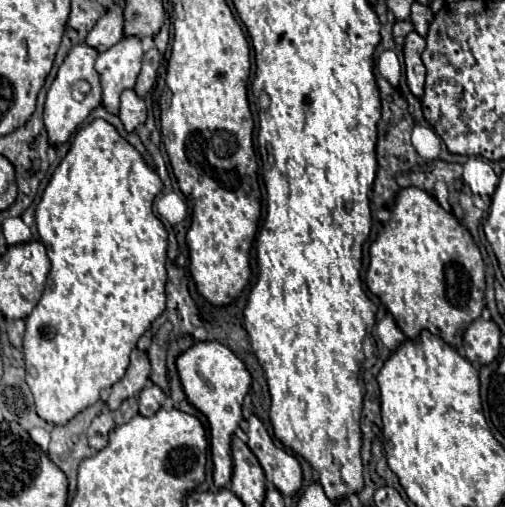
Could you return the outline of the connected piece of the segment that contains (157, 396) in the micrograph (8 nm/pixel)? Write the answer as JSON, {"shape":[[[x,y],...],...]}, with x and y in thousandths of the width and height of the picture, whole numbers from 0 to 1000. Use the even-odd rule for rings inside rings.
{"shape":[[[291,757],[283,765],[283,773],[275,777],[275,817],[279,821],[303,821],[323,801],[327,789],[331,789],[331,781],[315,761]]]}

